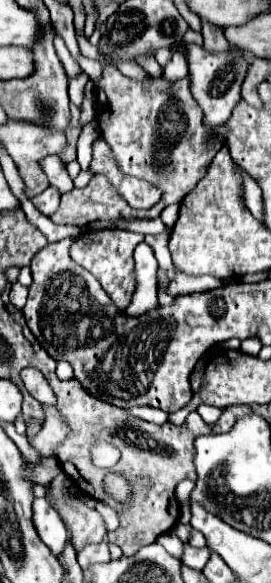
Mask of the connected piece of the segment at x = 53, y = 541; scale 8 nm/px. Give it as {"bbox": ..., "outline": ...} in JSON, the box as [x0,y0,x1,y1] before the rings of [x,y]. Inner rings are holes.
{"bbox":[33,499,69,557],"outline":[[[47,499],[33,501],[33,525],[35,525],[41,541],[51,549],[53,555],[59,557],[59,553],[63,553],[63,549],[65,549],[65,543],[69,541],[69,535],[67,535],[67,529],[63,525],[61,517],[49,505]]]}

